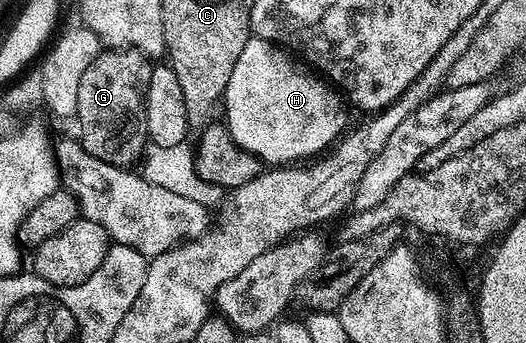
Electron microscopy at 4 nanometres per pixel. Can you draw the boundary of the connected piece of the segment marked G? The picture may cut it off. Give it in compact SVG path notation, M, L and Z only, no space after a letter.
M104 49L90 62L78 82L77 111L75 122L80 122L78 142L94 157L112 163L115 167L131 168L132 162L145 153L146 132L144 129L144 90L148 88L153 64L149 56L131 49Z

